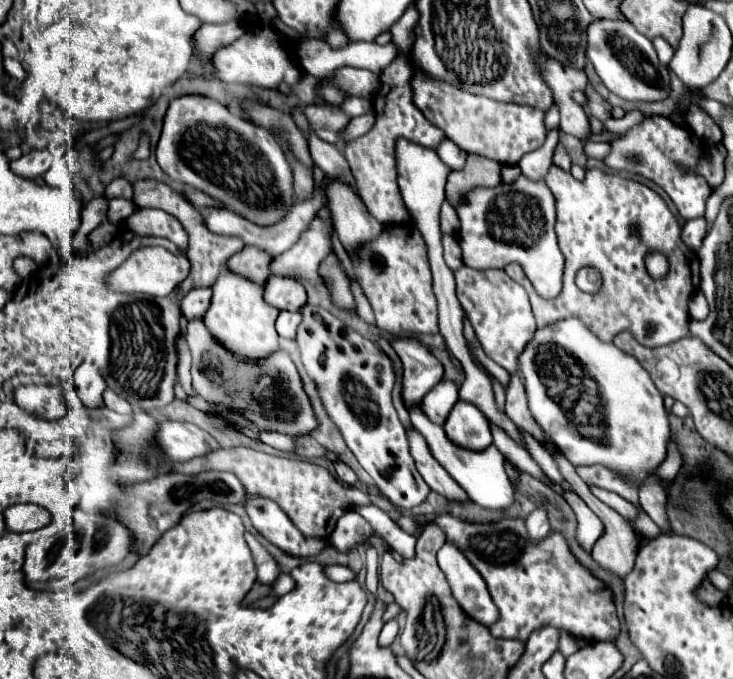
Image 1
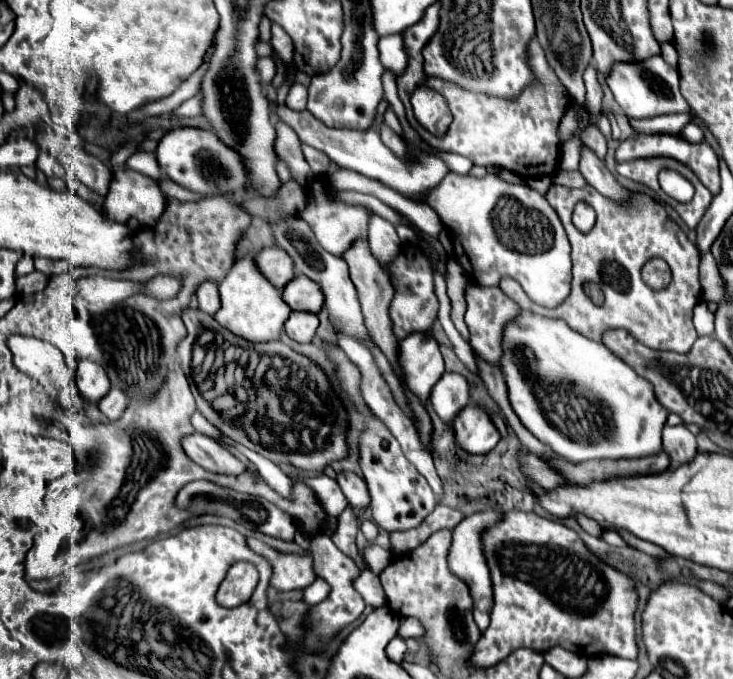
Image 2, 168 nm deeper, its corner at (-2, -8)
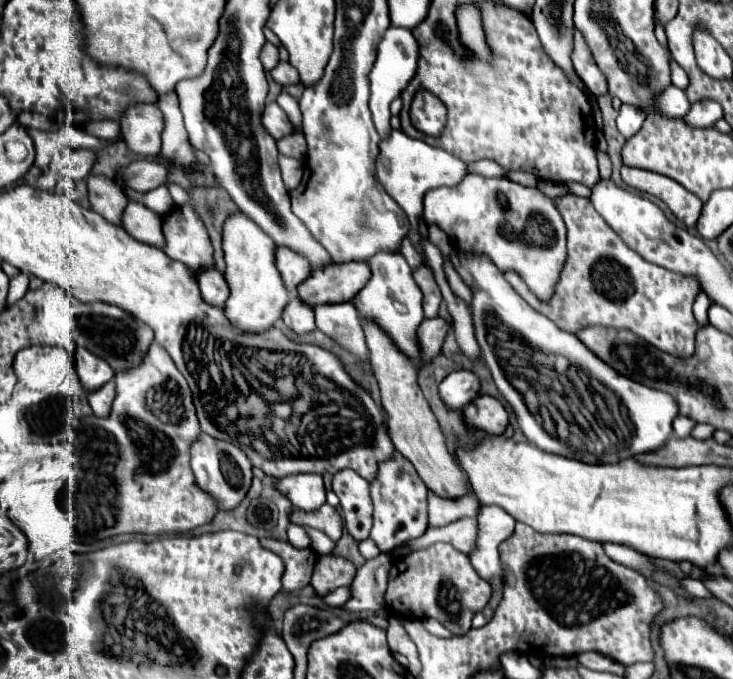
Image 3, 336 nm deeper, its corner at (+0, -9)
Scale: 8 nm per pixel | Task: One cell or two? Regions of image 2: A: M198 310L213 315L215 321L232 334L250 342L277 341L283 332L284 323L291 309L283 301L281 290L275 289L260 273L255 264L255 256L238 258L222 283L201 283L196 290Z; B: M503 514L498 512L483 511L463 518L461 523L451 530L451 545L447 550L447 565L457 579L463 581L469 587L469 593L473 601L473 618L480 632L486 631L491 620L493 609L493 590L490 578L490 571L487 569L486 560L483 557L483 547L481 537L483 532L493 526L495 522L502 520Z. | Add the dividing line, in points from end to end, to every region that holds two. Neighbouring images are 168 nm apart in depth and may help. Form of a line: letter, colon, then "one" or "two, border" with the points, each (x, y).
A: two, border (218, 284), (220, 306), (213, 316)
B: one

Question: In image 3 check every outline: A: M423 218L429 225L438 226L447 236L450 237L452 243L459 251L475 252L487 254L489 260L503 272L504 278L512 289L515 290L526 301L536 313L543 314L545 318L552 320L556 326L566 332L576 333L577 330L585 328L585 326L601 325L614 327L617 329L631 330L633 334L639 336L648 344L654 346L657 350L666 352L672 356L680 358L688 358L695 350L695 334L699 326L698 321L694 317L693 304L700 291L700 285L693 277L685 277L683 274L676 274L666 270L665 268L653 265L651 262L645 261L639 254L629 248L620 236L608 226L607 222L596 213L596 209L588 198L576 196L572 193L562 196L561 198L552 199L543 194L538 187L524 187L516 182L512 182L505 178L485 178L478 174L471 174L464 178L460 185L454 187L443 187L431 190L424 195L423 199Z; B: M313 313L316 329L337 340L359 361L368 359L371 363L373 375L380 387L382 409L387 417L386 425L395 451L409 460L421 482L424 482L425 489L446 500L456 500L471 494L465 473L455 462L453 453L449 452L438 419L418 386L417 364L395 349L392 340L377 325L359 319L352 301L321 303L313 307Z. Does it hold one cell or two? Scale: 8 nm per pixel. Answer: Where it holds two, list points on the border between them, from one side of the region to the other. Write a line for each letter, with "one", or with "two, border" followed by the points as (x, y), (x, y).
A: two, border (553, 199), (566, 228), (566, 256), (551, 295), (542, 300), (516, 272), (503, 272)
B: two, border (362, 320), (360, 324), (364, 332), (368, 359)

